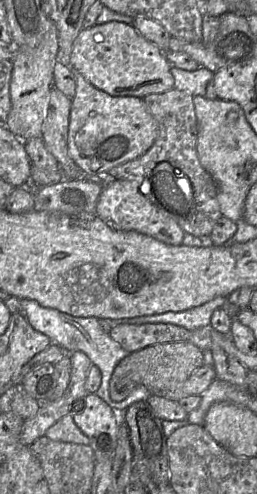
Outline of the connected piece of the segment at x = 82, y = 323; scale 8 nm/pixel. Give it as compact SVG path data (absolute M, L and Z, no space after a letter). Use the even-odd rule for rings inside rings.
M19 300L23 312L18 314L24 315L35 330L47 335L51 339L52 344L59 345L66 353L75 351L85 353L90 358L92 364L100 369L102 381L95 394L111 407L111 402L113 401L109 393L111 376L117 364L130 353L111 338L110 333L104 330L98 318L75 317L53 308L43 307L35 300Z

